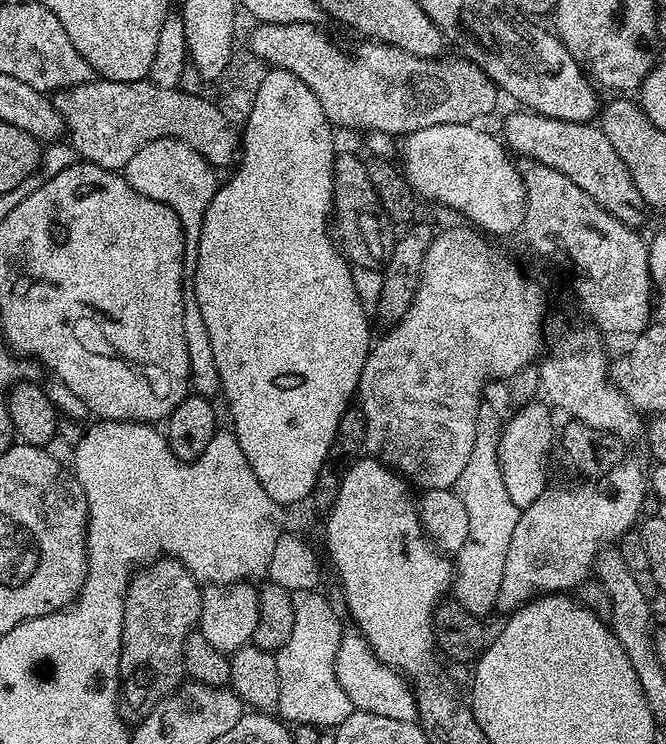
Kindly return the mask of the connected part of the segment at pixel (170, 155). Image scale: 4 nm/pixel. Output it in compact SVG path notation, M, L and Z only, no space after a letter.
M171 136L142 146L142 150L138 150L138 154L134 154L134 158L130 158L122 170L124 179L134 190L173 208L188 238L200 235L200 228L204 225L204 211L208 209L208 203L214 198L218 187L215 174L213 165L202 154L198 154L192 145L174 140Z

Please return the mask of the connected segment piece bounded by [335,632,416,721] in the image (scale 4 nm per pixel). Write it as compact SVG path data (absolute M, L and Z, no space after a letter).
M358 632L345 633L340 640L335 664L336 677L347 698L357 711L372 713L378 717L395 721L412 720L416 716L416 705L409 685L401 673L393 671L373 654L372 648Z

